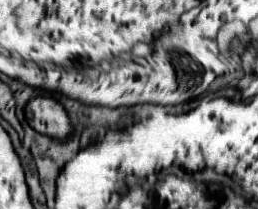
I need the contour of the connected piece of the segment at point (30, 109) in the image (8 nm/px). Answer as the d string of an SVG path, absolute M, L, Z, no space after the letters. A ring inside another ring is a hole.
M31 97L25 105L25 119L39 133L47 133L53 137L67 137L67 133L71 133L67 113L53 97Z

